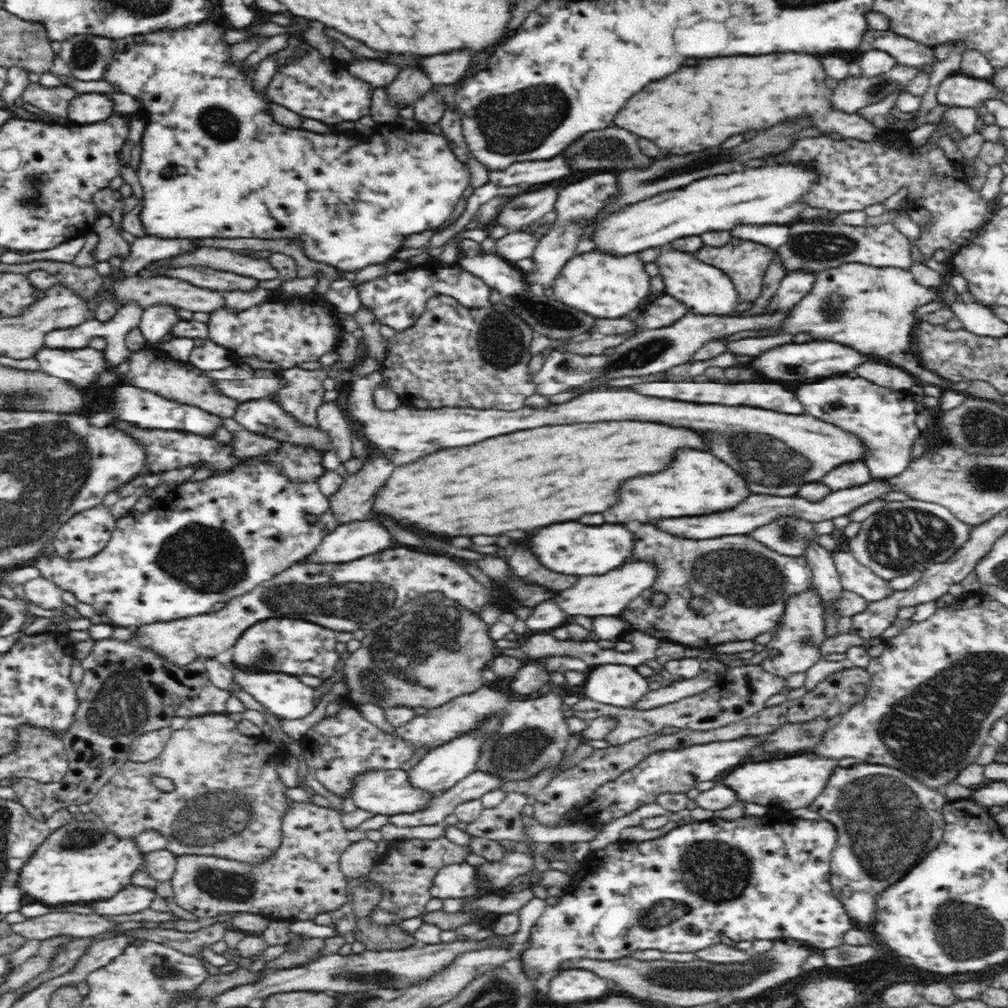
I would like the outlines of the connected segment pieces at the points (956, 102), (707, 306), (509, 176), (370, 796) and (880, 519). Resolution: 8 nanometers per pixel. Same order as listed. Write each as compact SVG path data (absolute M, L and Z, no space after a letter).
M960 73L944 78L936 90L940 106L976 106L992 97L1001 98L995 94L995 88L988 80L966 77Z
M674 249L662 251L664 254L658 256L658 266L662 268L664 274L664 282L666 282L666 295L677 298L687 307L688 313L697 316L720 316L720 317L734 317L738 313L738 306L740 306L740 295L736 291L736 285L732 281L731 276L725 273L720 268L712 268L710 264L702 264L696 260L695 255L678 252Z
M560 155L546 160L518 161L509 164L506 170L489 170L488 181L497 186L510 187L526 183L535 187L568 176L565 158Z
M408 771L368 772L356 780L356 790L352 792L351 807L362 808L373 813L394 816L395 814L412 814L427 810L431 803L442 792L432 792L428 789L416 787L412 784L411 775Z
M914 498L892 501L878 514L862 522L857 536L850 541L850 553L884 581L912 571L925 571L934 564L951 560L971 539L973 526L959 520L944 505Z

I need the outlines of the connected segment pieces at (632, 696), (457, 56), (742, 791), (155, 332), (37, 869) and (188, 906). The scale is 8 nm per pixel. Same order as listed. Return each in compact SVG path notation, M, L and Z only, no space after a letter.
M622 664L590 667L578 693L613 707L634 708L649 691L646 672Z
M460 48L448 54L436 54L425 59L421 64L425 67L432 83L435 85L454 85L460 83L473 61L474 50Z
M815 753L800 756L774 758L772 760L746 762L728 775L724 782L738 792L738 799L748 803L760 804L766 808L778 807L794 810L808 808L824 792L834 770L838 768L836 759L822 757Z
M152 306L144 310L138 328L148 344L154 344L162 339L169 331L169 326L178 320L180 318L172 306Z
M73 818L68 824L57 828L46 840L38 847L32 855L32 860L27 862L23 868L22 887L26 898L36 898L34 902L56 909L58 906L67 904L86 904L92 901L101 901L112 898L124 888L132 885L132 876L136 872L144 869L144 852L136 843L134 837L119 837L111 828L99 818L95 820L80 821Z
M298 803L283 819L282 846L264 864L250 867L235 860L215 856L178 856L176 870L170 880L174 889L174 902L198 918L214 918L220 914L249 912L283 920L310 920L317 914L339 909L350 893L348 878L340 869L340 856L350 846L348 829L342 823L342 813L316 806Z

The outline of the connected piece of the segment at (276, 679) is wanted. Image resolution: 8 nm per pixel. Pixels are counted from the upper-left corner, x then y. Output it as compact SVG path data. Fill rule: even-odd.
M232 662L224 664L224 667L230 669L233 673L233 682L240 688L250 693L260 704L263 704L270 712L277 714L280 718L288 720L300 720L306 718L314 712L318 700L317 688L307 686L296 676L285 675L284 673L256 674L252 672L242 672Z

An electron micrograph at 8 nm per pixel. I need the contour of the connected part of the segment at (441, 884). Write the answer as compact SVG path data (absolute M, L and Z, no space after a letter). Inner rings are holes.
M465 861L441 866L432 879L429 893L432 898L468 898L478 894L478 886L486 890L484 884L476 882L476 866Z

